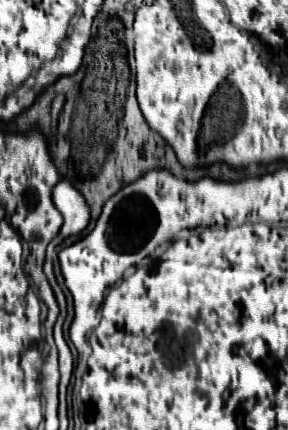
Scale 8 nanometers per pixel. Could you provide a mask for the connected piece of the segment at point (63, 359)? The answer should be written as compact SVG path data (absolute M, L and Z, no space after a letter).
M62 307L60 311L60 317L54 325L54 343L58 347L58 363L60 363L60 401L66 401L66 387L68 387L68 381L72 377L72 353L70 353L70 347L62 335L62 323L64 323L64 315L66 315L66 307Z

